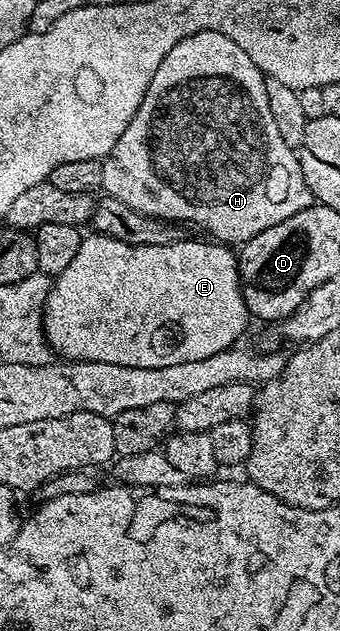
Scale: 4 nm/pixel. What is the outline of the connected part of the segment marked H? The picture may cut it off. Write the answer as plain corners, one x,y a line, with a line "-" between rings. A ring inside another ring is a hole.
200,30
197,34
186,36
170,52
166,52
166,60
158,64
158,72
154,72
154,80
150,80
150,88
146,96
142,96
142,104
138,104
138,112
134,112
134,120
126,124
126,132
118,136
118,144
103,159
102,187
103,193
110,198
122,200
122,204
130,204
134,212
142,212
148,218
160,218
163,222
178,222
187,224
189,227
197,226
200,230
205,230
209,239
220,244
243,244
258,232
266,232
274,224
282,224
286,216
294,216
294,212
302,212
302,208
313,205
314,199
306,180
302,176
302,168
297,151
286,140
282,140
282,132
278,132
278,124
274,124
274,115
270,113
270,100
266,100
265,75
250,60
230,36
222,36
222,32
210,32

